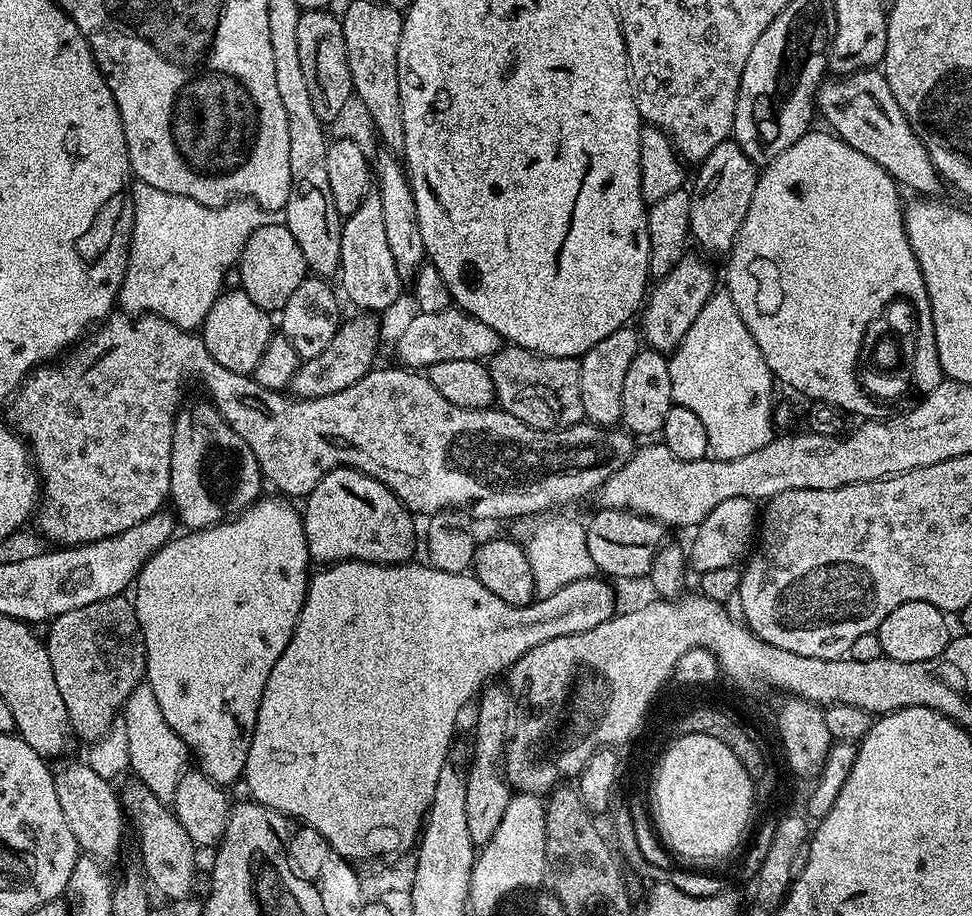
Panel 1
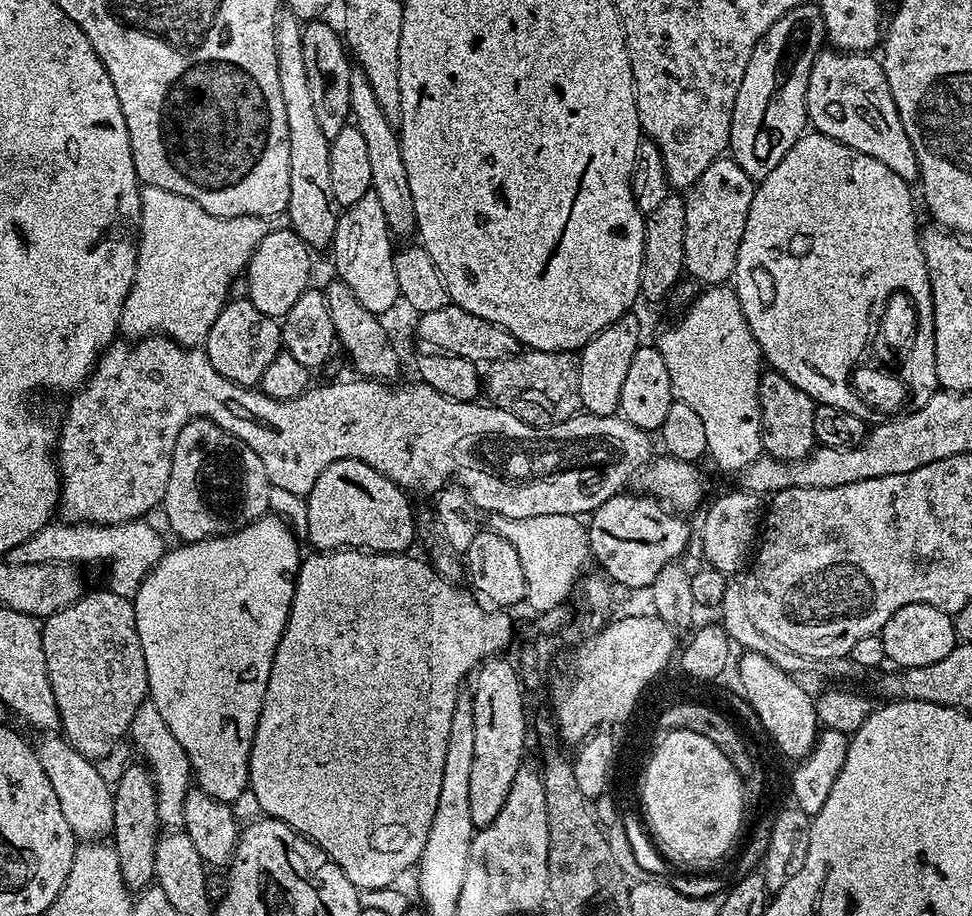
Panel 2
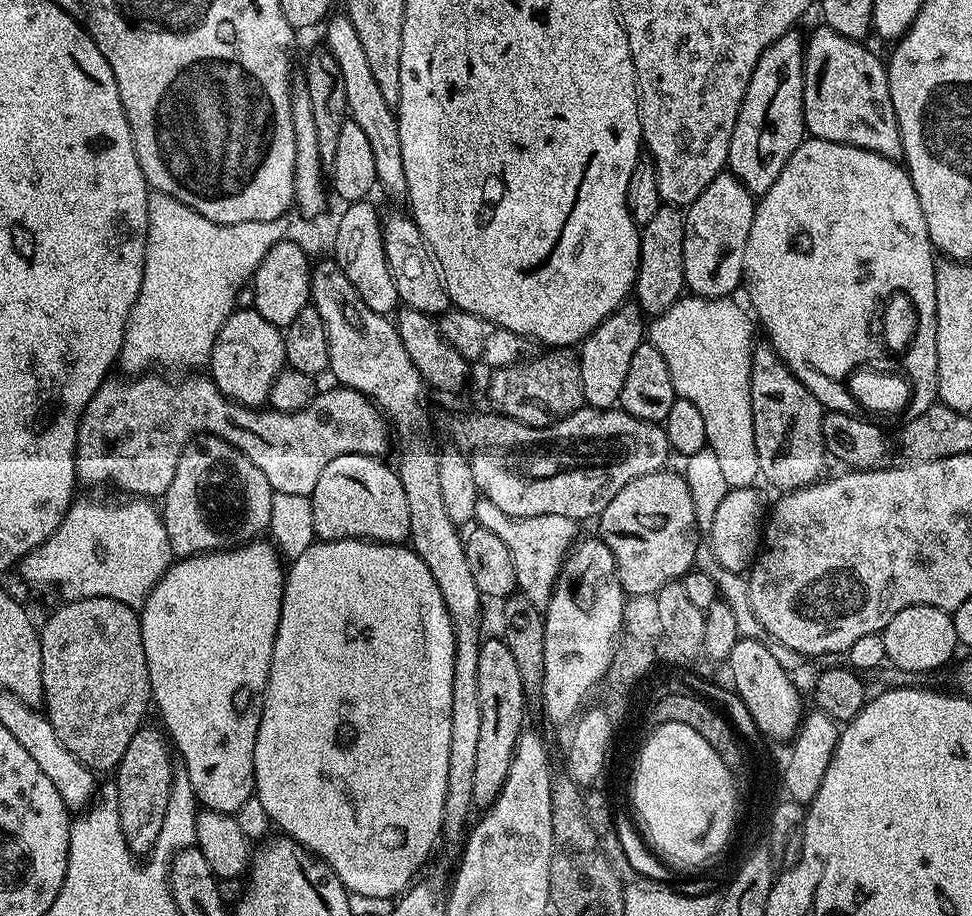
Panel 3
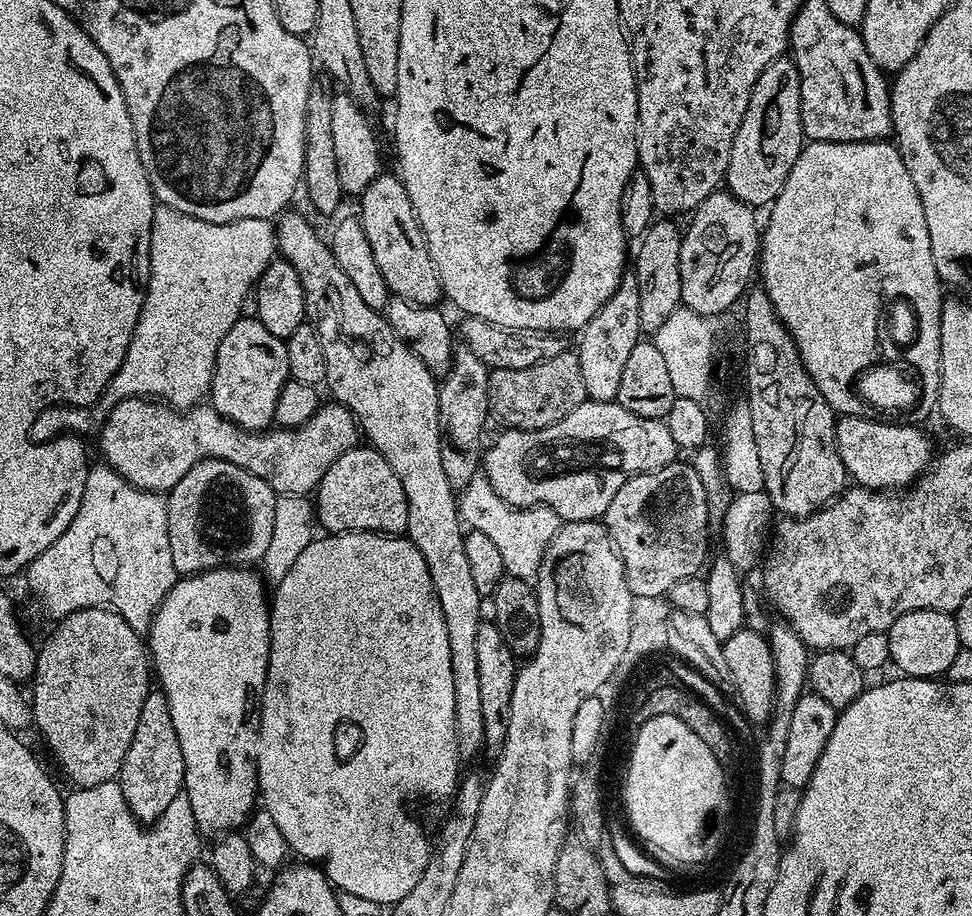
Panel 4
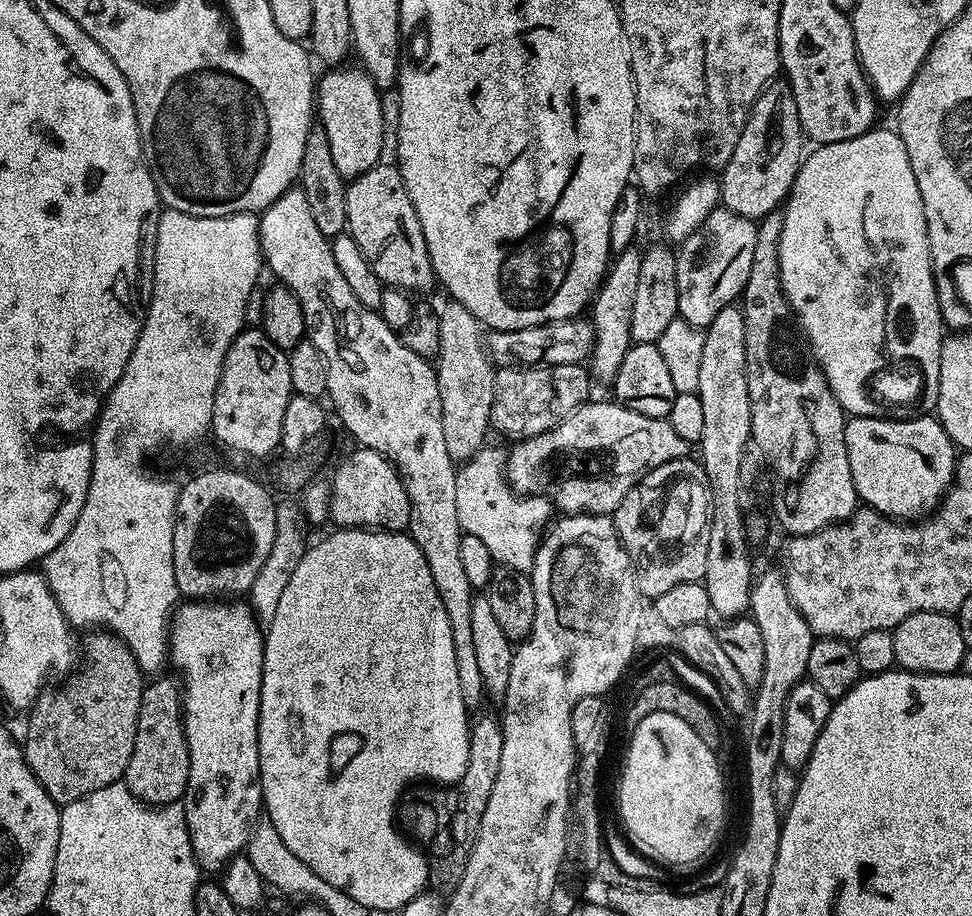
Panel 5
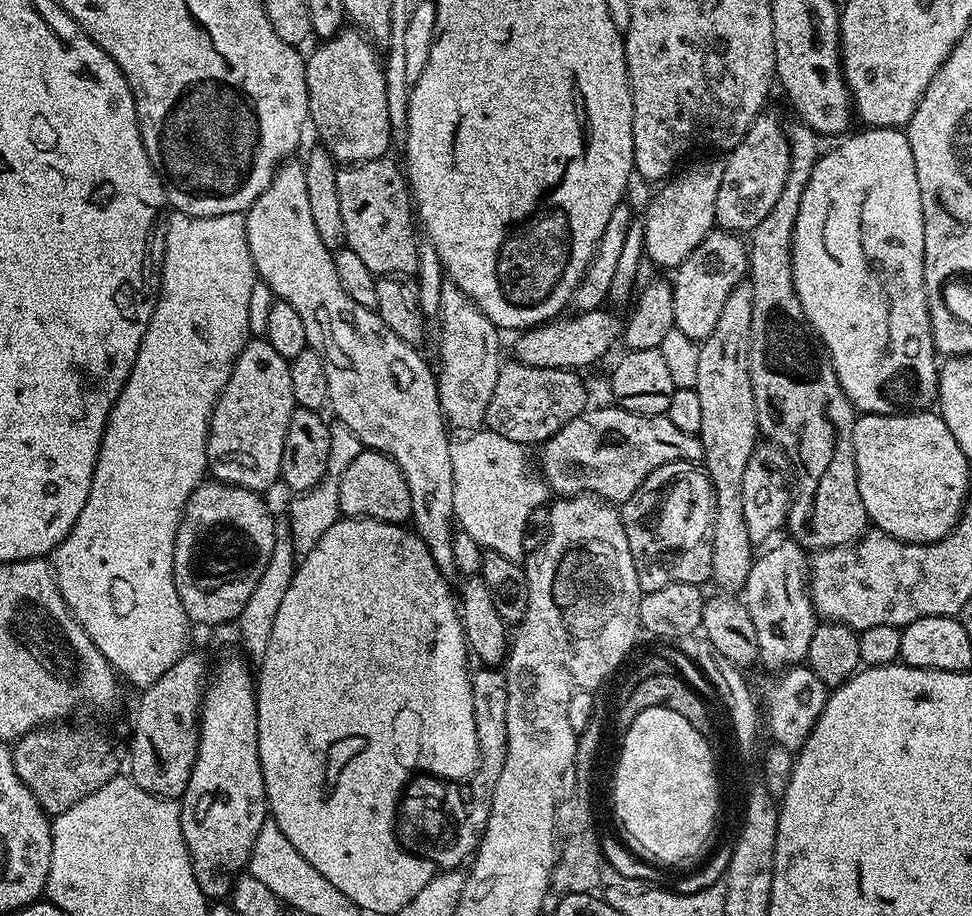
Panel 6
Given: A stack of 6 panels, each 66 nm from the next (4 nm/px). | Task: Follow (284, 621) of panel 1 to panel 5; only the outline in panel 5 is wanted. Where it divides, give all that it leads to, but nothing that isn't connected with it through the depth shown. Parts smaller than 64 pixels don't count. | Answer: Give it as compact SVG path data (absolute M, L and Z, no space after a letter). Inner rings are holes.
M184 602L173 611L168 633L168 655L170 664L180 671L182 681L182 711L185 740L189 748L189 778L182 797L184 821L190 834L192 853L201 869L219 873L229 860L241 855L247 849L248 838L262 812L264 795L260 789L260 755L258 754L258 718L260 717L260 691L262 690L262 662L264 661L264 632L255 612L247 603L224 604L228 602Z

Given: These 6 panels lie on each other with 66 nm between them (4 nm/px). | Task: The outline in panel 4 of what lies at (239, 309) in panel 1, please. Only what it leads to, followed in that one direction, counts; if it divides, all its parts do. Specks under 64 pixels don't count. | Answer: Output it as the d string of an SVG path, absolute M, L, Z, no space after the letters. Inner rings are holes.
M244 316L230 326L226 338L222 338L218 346L210 407L249 432L271 429L278 394L282 394L282 386L289 379L287 343L270 334L270 330L266 330L263 322L255 316Z

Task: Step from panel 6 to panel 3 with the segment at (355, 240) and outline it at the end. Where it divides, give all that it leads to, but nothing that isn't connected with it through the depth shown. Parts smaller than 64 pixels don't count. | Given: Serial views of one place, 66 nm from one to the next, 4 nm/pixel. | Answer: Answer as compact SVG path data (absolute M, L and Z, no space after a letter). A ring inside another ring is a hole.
M400 212L385 215L382 220L382 229L386 262L394 278L394 286L400 295L400 304L425 312L433 318L449 311L450 301L448 292L444 288L444 280L440 277L440 269L437 268L436 261L428 251L428 243L425 242L424 235L420 233L420 227L416 225L411 215L404 213L403 216Z

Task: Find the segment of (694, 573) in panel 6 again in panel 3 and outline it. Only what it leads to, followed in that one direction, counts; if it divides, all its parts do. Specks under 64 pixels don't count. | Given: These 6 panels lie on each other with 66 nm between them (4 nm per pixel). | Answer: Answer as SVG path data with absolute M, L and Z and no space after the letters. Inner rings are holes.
M668 471L634 478L598 517L599 539L614 554L616 579L629 597L655 597L664 586L693 571L695 565L698 531L693 499L683 475Z

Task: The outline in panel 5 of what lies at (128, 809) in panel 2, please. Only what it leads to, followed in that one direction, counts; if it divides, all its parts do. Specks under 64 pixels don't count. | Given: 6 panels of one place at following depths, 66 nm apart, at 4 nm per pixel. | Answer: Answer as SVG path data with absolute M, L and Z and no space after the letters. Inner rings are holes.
M164 678L147 683L139 700L134 751L124 771L124 786L146 806L177 803L189 778L189 748L185 740L179 685Z

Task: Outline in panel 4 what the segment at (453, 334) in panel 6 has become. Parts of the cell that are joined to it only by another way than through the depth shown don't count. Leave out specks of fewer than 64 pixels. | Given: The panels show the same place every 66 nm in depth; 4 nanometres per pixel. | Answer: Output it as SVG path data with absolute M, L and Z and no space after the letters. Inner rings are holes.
M463 346L457 347L453 351L451 370L447 373L440 384L439 392L439 420L441 428L442 448L442 468L450 480L454 490L469 487L480 470L482 464L482 430L489 419L489 369L478 358L474 352Z

